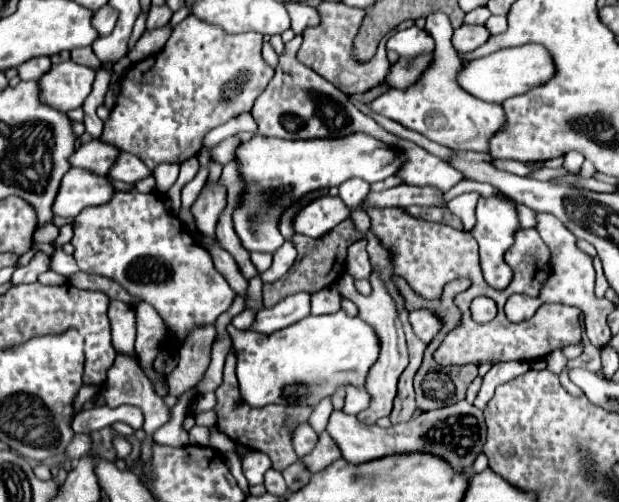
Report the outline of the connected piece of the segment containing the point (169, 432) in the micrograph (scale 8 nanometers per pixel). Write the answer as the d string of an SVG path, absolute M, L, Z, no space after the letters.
M191 388L191 390L187 390L187 392L183 392L183 394L179 396L177 404L171 408L169 422L155 430L153 440L157 440L159 444L167 444L167 446L185 446L185 444L189 444L189 436L187 436L187 432L183 430L183 420L185 420L185 416L187 416L189 402L191 402L197 394L199 394L197 388Z

